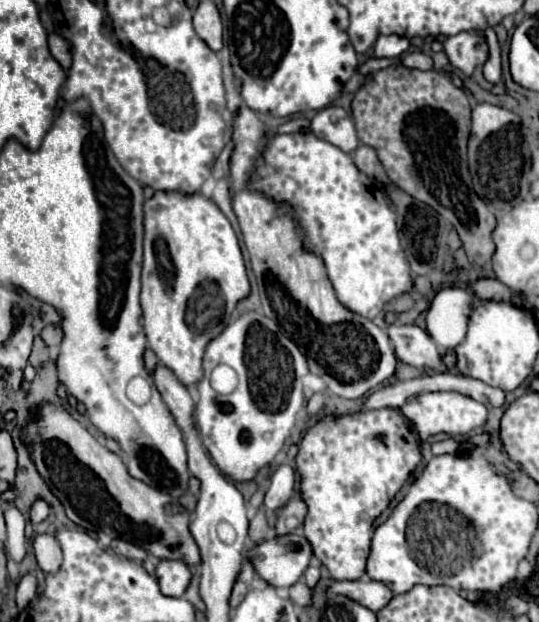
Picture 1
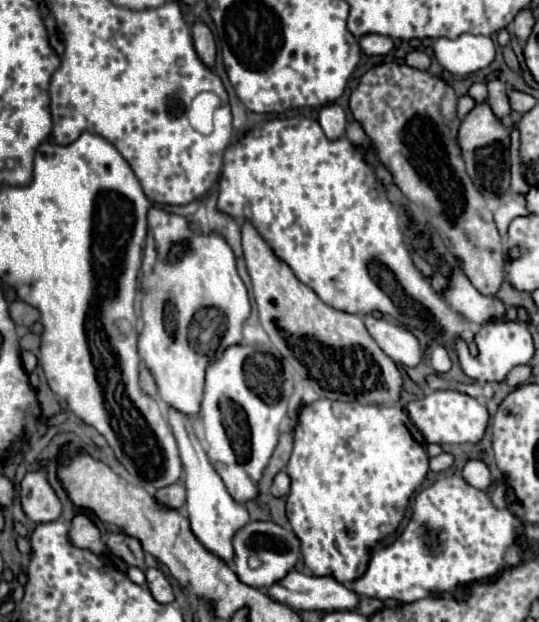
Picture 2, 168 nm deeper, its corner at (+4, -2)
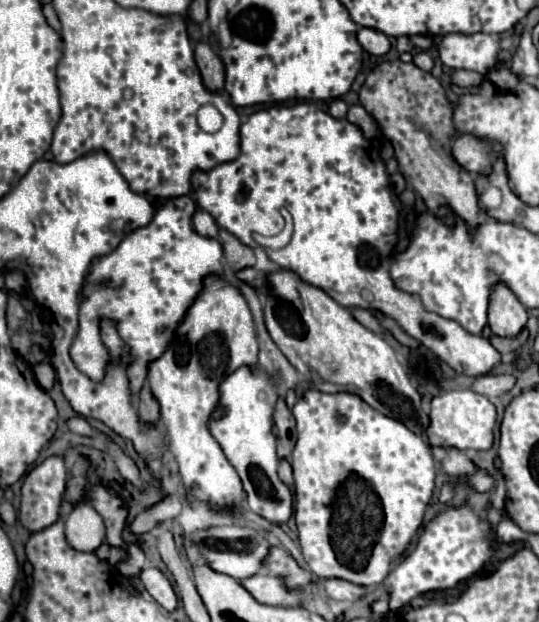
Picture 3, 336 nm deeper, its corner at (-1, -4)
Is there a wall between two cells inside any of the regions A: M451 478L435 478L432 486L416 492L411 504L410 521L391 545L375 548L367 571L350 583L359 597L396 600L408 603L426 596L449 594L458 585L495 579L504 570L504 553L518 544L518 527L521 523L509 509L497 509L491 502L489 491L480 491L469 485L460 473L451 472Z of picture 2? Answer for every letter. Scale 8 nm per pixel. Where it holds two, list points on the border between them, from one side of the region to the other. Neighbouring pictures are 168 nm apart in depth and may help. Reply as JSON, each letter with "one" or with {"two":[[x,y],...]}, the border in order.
{"A":"one"}

